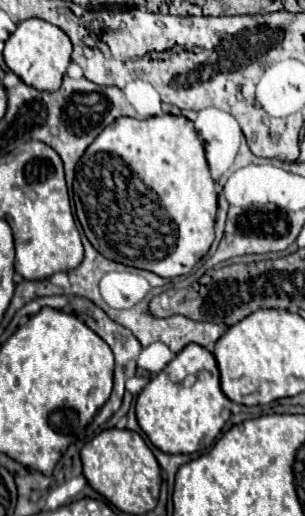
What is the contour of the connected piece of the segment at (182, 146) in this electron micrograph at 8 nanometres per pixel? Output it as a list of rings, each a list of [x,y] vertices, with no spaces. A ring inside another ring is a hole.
[[[152,116],[148,120],[118,118],[110,124],[84,152],[76,164],[74,180],[74,204],[76,216],[90,244],[108,260],[150,270],[162,278],[174,278],[188,274],[194,264],[210,250],[214,242],[216,222],[216,188],[210,178],[204,158],[202,140],[194,130],[194,124],[184,116]],[[128,174],[136,174],[136,182],[128,186]],[[164,200],[188,200],[184,214],[168,214],[168,202]]]

